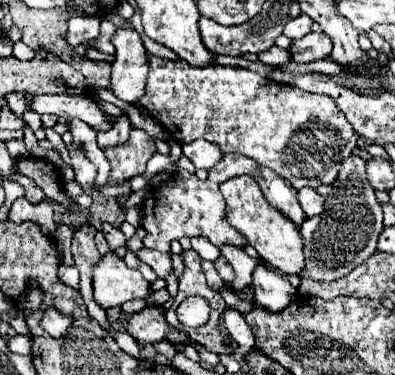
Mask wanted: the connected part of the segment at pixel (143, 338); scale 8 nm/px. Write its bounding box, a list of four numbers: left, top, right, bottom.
[126,306,170,344]

